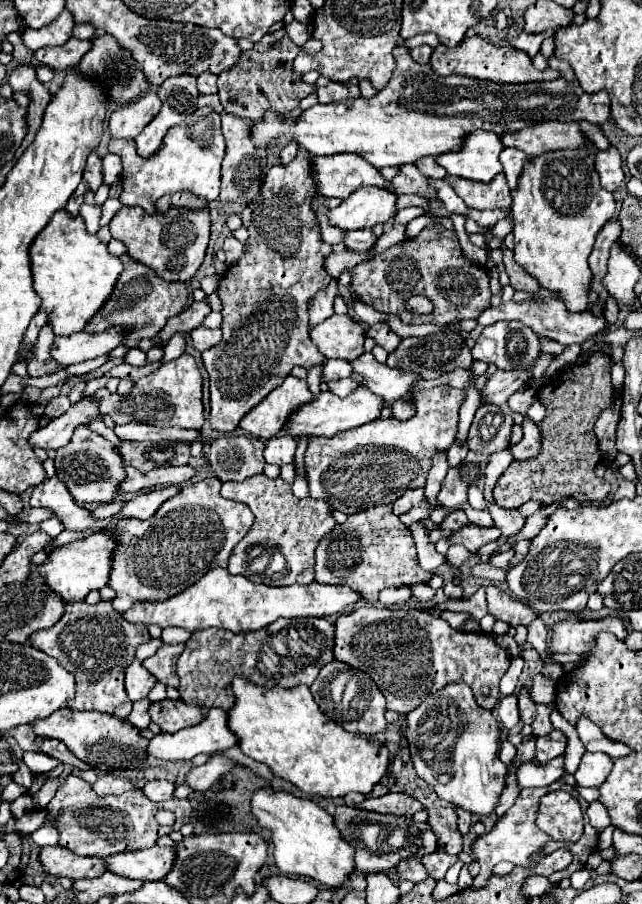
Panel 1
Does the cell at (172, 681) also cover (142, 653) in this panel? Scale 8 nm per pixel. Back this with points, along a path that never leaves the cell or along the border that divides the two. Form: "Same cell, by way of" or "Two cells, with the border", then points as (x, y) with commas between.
Two cells, with the border (143, 662), (146, 659), (148, 659), (148, 657), (152, 657), (152, 655), (154, 655), (154, 653), (158, 651), (158, 649), (163, 645), (163, 643)

